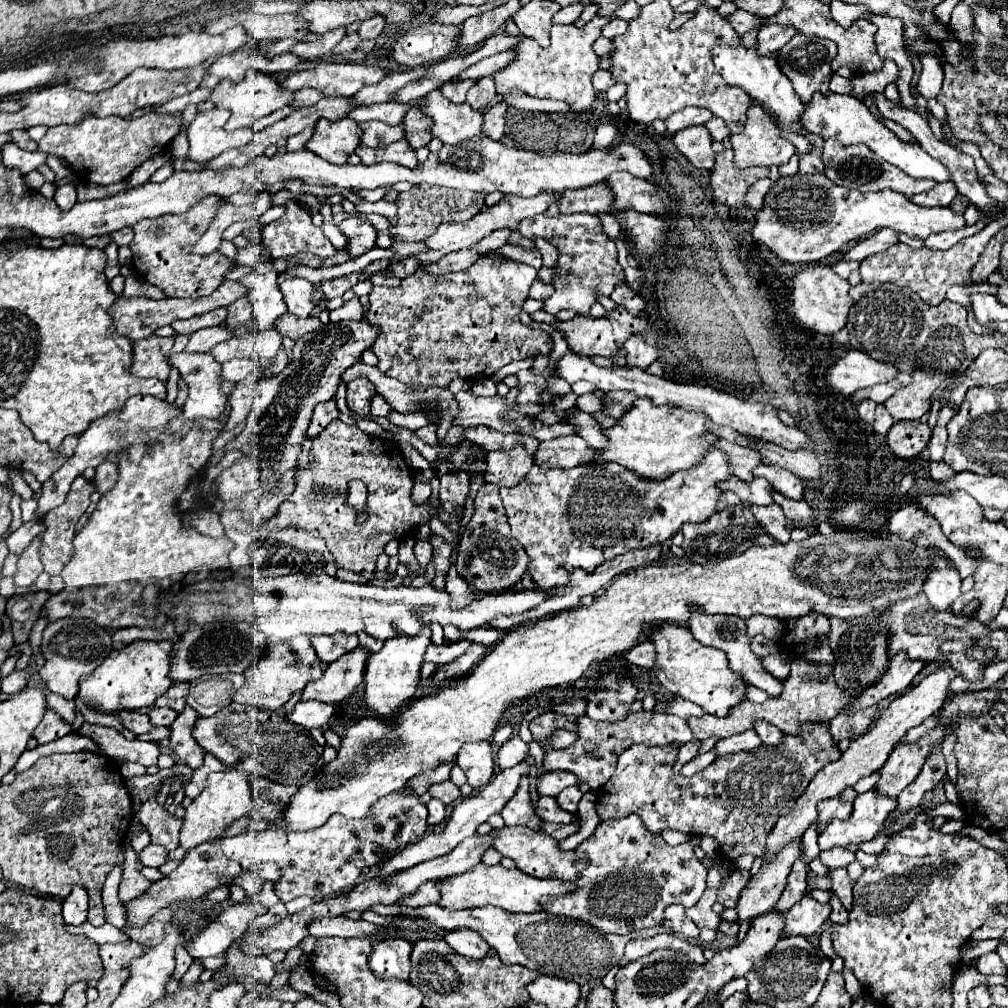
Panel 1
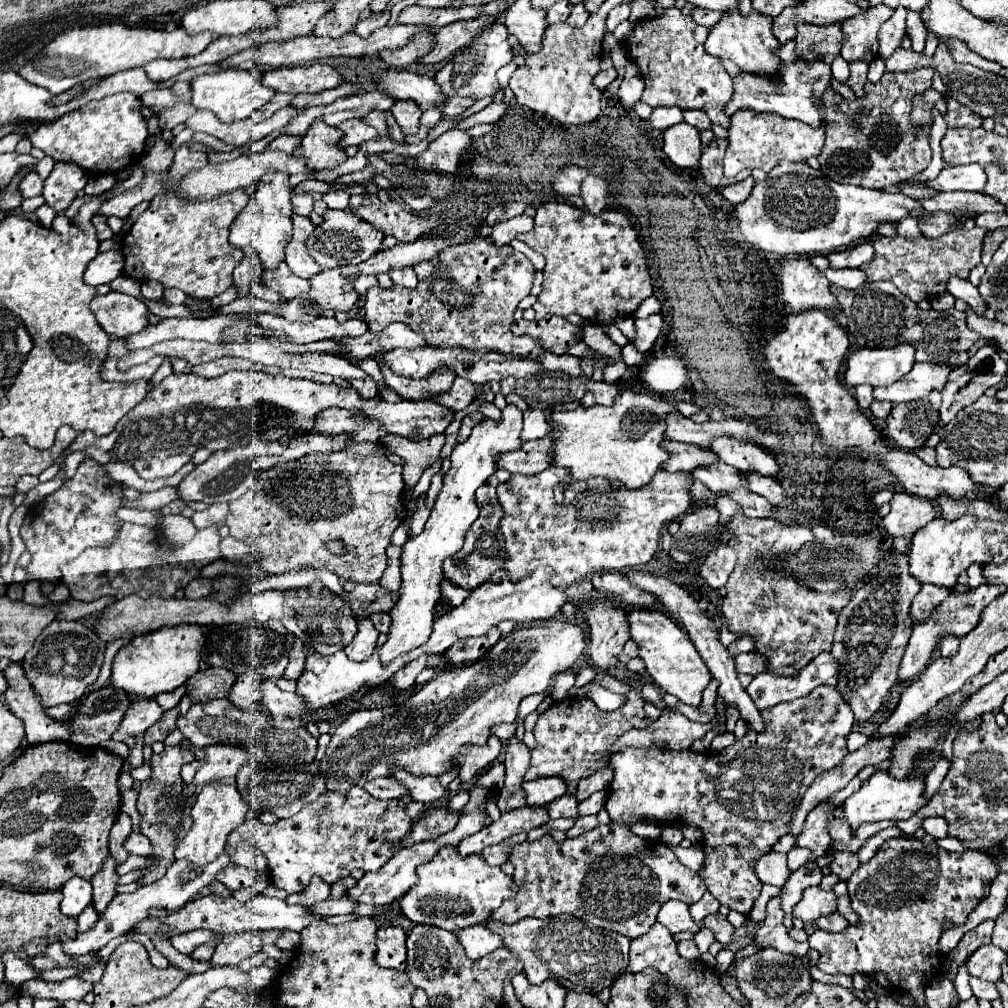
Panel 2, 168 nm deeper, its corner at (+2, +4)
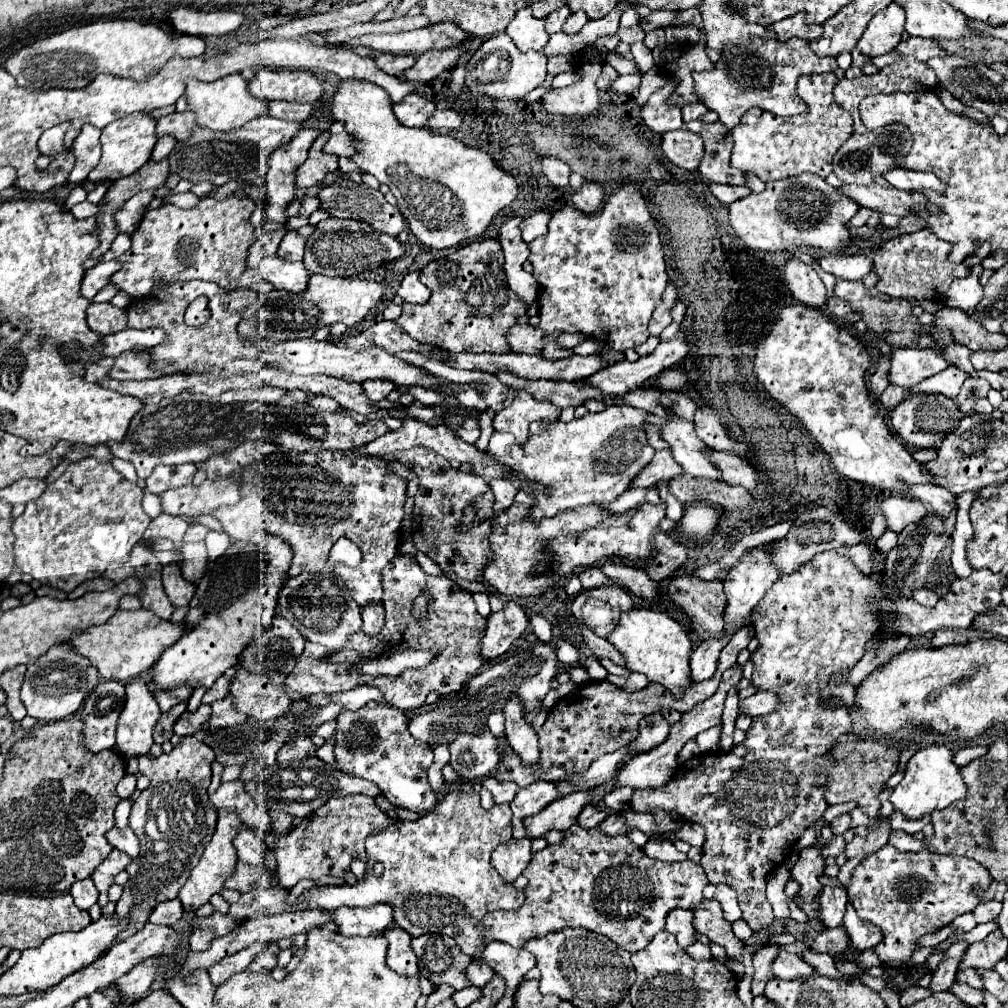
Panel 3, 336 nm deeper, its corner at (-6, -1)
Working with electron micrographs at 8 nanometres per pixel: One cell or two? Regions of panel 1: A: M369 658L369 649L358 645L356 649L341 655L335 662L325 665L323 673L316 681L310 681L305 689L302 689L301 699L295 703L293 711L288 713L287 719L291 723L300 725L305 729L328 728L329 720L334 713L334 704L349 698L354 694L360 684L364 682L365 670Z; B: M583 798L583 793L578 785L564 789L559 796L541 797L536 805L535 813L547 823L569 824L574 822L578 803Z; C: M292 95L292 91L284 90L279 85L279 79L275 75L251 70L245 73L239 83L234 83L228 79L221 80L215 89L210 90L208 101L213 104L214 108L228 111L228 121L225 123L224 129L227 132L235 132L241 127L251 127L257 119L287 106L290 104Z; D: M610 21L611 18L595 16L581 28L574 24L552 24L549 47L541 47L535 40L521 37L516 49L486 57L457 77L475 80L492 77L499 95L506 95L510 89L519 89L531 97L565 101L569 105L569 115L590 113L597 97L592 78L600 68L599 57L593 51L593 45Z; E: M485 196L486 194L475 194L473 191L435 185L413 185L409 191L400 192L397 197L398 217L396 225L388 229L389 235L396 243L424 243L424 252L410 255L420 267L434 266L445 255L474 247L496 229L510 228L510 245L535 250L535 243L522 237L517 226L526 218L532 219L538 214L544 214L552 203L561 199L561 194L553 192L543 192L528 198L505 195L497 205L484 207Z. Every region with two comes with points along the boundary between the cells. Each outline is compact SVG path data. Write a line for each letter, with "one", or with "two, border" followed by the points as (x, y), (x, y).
A: two, border (301, 698), (315, 699), (333, 704)
B: two, border (556, 798), (557, 803), (562, 808), (565, 808), (574, 815)
C: one
D: two, border (516, 49), (513, 59), (493, 77)
E: two, border (484, 207), (467, 220), (442, 223), (421, 241)

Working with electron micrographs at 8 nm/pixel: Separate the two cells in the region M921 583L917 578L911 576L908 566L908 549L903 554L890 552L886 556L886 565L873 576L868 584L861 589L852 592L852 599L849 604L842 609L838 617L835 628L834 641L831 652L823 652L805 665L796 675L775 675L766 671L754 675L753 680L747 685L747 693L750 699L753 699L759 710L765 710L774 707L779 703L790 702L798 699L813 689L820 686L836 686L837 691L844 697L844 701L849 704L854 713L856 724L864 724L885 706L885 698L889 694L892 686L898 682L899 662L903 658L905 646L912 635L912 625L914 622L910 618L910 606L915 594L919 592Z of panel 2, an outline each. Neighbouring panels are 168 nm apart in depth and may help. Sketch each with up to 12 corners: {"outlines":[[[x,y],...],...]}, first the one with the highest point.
{"outlines":[[[891,551],[838,617],[836,688],[858,725],[885,706],[921,585]],[[823,652],[796,675],[754,675],[747,693],[759,710],[836,686],[838,664]]]}

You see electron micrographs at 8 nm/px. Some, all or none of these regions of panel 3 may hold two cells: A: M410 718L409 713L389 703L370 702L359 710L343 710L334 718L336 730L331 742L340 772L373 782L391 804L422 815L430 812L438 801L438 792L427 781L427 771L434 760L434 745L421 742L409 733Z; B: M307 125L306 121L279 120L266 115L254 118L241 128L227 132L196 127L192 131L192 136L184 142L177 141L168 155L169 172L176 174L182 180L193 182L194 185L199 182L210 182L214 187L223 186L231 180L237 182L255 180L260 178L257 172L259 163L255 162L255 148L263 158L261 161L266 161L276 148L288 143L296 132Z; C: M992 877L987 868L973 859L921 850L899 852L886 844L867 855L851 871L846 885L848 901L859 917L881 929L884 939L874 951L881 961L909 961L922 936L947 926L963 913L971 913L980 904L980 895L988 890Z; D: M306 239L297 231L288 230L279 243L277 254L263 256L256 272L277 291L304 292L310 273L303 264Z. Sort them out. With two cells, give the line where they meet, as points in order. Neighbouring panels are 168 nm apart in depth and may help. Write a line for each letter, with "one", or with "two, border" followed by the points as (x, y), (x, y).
A: one
B: one
C: one
D: two, border (276, 254), (290, 260), (301, 261)

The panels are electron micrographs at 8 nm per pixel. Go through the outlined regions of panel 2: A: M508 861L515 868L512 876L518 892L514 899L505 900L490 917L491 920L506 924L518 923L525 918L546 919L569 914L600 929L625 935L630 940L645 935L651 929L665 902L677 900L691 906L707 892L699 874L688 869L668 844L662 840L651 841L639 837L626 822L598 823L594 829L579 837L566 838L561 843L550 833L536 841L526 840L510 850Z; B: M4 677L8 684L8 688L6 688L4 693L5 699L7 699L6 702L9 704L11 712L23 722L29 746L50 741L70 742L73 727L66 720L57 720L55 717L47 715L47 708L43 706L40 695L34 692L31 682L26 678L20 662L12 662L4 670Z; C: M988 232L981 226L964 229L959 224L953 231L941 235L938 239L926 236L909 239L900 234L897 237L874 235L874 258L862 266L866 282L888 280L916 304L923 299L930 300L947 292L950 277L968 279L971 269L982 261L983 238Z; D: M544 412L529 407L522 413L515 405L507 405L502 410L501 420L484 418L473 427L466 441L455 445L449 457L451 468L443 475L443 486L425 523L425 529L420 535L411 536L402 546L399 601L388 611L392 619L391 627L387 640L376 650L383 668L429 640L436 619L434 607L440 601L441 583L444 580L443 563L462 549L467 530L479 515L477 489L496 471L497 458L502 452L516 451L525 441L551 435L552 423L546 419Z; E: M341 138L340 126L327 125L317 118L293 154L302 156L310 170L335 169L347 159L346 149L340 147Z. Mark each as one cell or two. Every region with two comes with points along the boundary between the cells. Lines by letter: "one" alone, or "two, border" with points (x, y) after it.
A: one
B: one
C: one
D: two, border (522, 413), (518, 436), (522, 442)
E: one

